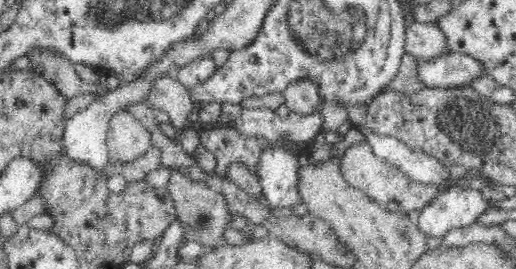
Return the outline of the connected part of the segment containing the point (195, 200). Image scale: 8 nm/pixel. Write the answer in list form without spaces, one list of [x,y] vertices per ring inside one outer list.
[[[171,171],[168,180],[169,183],[165,185],[165,190],[170,192],[171,198],[174,200],[177,218],[181,218],[189,224],[188,239],[192,238],[201,245],[224,246],[223,233],[230,229],[229,223],[231,223],[232,216],[225,198],[178,171]]]

